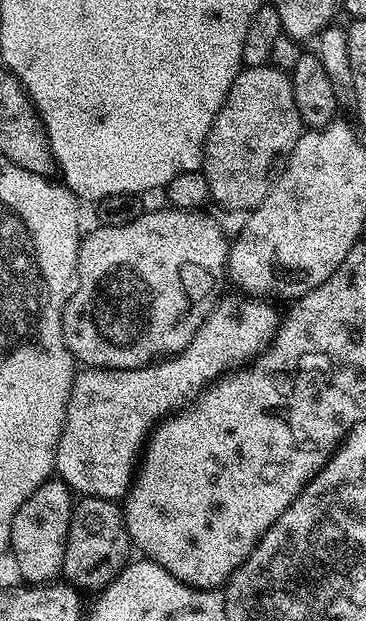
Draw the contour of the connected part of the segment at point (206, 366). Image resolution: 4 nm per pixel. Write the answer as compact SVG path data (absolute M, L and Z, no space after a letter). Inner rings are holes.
M227 293L220 298L184 351L160 358L145 367L134 367L124 371L112 369L112 367L97 367L83 369L76 374L75 383L71 387L71 399L67 403L67 414L75 417L78 411L87 411L87 439L78 439L77 436L68 434L61 443L61 459L62 462L64 459L65 462L71 463L78 457L80 451L79 459L87 463L87 467L67 467L61 471L61 477L67 484L74 484L74 479L87 479L87 487L91 490L88 492L99 493L102 492L99 490L103 487L104 479L107 482L106 498L122 500L133 484L133 472L137 467L135 458L140 458L157 424L192 406L215 380L223 378L236 369L247 367L270 347L279 332L281 315L267 304L270 302L266 298L248 293L235 294L239 295Z

